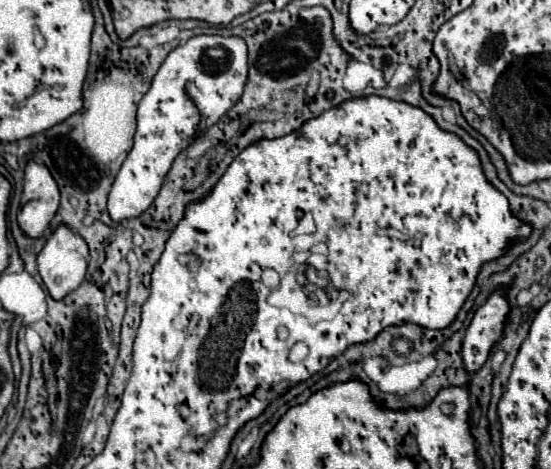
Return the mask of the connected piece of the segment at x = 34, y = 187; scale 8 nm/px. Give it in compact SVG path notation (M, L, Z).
M27 163L21 203L23 207L17 215L21 229L29 237L41 237L59 207L59 187L45 165Z

